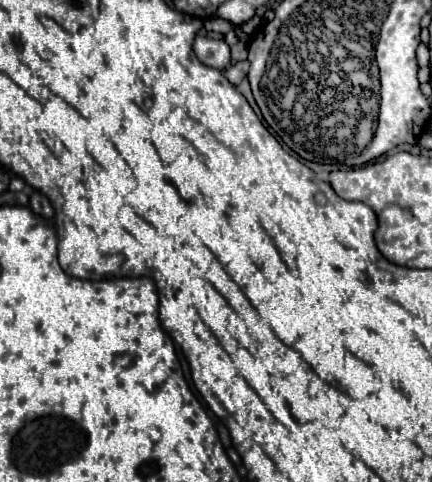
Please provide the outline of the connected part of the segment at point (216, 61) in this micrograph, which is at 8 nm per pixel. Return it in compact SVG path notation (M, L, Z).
M196 36L194 52L206 66L212 66L216 70L224 70L230 64L230 46L224 40Z

